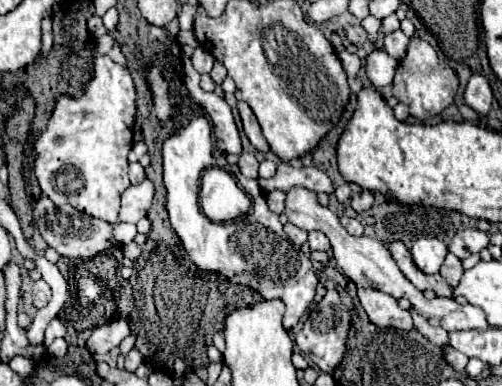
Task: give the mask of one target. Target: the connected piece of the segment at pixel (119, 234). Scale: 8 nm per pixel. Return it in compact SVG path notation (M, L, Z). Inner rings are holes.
M117 223L114 225L113 236L122 245L133 241L137 233L137 228L134 224Z

